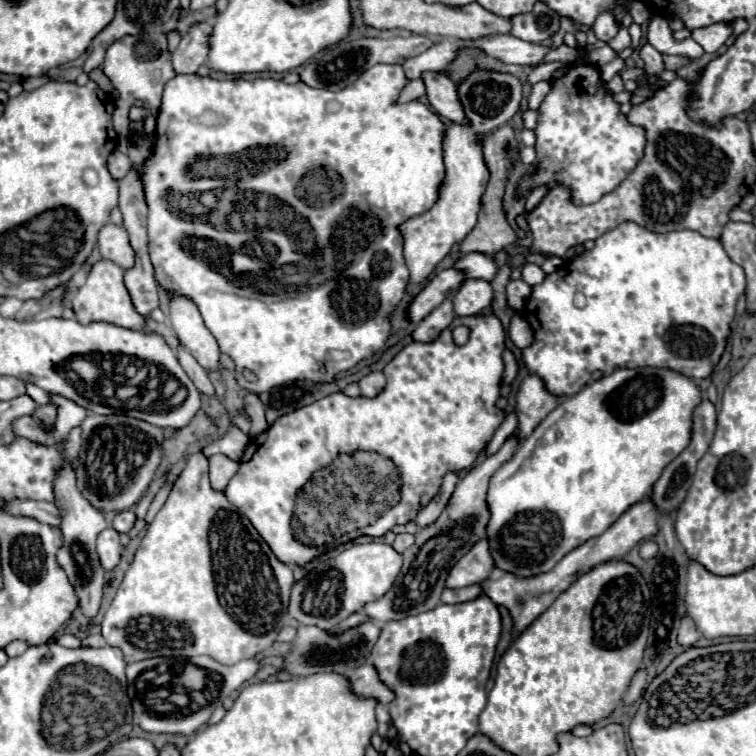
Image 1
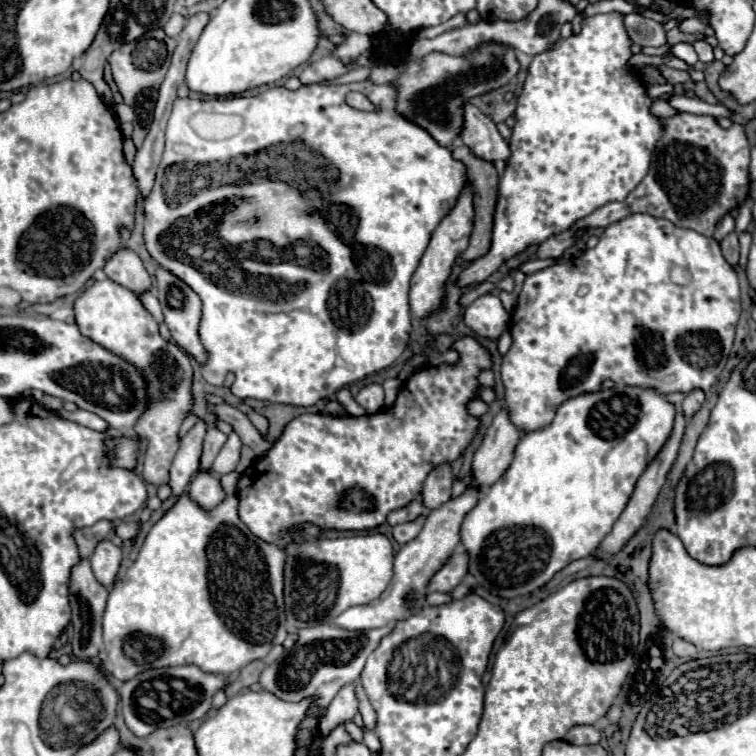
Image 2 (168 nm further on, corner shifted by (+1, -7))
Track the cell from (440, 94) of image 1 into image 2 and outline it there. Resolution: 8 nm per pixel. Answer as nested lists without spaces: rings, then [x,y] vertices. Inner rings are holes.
[[[465,105],[465,127],[461,133],[461,141],[475,151],[481,159],[487,159],[489,163],[499,163],[509,159],[509,145],[499,135],[495,123],[481,113],[475,105]]]

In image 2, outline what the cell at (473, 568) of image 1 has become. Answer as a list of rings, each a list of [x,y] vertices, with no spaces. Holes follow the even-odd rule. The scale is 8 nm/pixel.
[[[455,551],[451,559],[431,577],[431,583],[427,585],[429,591],[443,591],[449,593],[453,587],[459,585],[459,581],[467,575],[467,553],[465,551]]]

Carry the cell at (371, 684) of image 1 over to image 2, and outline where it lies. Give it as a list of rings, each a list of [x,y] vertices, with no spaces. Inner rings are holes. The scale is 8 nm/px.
[[[347,685],[347,687],[343,687],[339,691],[339,695],[335,695],[335,699],[327,707],[325,715],[321,717],[321,721],[319,721],[319,737],[327,737],[335,727],[345,723],[347,719],[353,719],[355,713],[357,713],[355,691],[353,691],[353,685]]]

